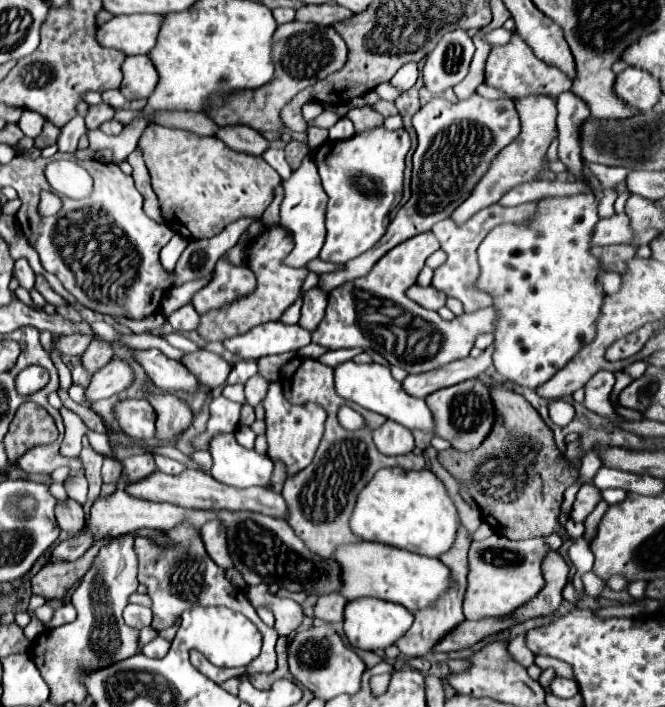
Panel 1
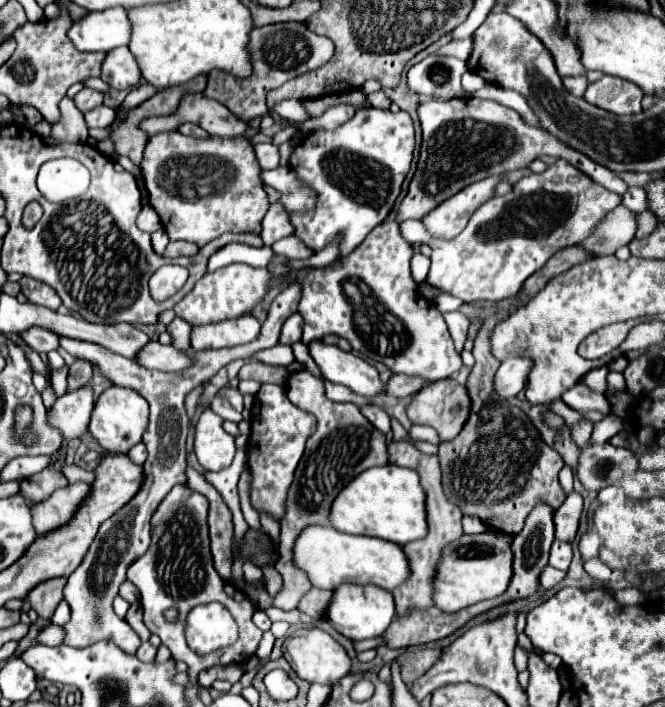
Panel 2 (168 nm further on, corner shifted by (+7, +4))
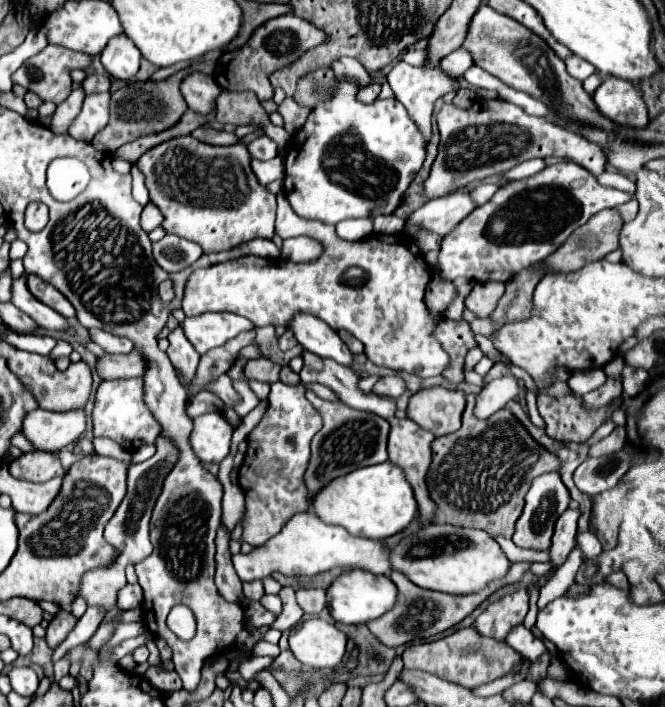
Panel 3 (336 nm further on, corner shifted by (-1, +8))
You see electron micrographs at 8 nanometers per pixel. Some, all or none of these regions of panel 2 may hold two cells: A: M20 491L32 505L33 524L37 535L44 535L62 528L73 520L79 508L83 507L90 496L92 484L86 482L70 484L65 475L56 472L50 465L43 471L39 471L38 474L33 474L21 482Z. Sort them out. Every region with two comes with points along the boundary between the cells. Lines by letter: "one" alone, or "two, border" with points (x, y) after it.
A: two, border (69, 483), (57, 489), (46, 499), (32, 505)

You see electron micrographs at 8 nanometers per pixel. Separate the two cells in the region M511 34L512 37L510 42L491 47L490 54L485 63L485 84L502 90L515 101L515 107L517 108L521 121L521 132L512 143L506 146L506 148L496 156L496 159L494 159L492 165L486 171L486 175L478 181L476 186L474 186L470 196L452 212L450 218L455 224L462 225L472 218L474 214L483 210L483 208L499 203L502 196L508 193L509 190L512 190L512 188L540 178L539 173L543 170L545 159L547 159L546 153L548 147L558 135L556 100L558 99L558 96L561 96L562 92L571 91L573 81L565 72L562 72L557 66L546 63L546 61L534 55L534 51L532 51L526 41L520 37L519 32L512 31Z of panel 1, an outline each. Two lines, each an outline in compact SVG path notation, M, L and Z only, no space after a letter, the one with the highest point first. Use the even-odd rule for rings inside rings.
M512 31L510 42L491 47L485 63L485 84L507 93L511 99L528 96L546 96L557 100L562 92L571 91L573 81L560 68L534 55L534 51L520 37L519 32Z
M528 96L514 101L521 121L520 135L496 156L486 175L474 186L470 196L452 212L450 218L455 224L462 225L483 208L499 203L502 196L512 188L540 178L539 173L547 159L548 147L558 135L557 101L546 96Z

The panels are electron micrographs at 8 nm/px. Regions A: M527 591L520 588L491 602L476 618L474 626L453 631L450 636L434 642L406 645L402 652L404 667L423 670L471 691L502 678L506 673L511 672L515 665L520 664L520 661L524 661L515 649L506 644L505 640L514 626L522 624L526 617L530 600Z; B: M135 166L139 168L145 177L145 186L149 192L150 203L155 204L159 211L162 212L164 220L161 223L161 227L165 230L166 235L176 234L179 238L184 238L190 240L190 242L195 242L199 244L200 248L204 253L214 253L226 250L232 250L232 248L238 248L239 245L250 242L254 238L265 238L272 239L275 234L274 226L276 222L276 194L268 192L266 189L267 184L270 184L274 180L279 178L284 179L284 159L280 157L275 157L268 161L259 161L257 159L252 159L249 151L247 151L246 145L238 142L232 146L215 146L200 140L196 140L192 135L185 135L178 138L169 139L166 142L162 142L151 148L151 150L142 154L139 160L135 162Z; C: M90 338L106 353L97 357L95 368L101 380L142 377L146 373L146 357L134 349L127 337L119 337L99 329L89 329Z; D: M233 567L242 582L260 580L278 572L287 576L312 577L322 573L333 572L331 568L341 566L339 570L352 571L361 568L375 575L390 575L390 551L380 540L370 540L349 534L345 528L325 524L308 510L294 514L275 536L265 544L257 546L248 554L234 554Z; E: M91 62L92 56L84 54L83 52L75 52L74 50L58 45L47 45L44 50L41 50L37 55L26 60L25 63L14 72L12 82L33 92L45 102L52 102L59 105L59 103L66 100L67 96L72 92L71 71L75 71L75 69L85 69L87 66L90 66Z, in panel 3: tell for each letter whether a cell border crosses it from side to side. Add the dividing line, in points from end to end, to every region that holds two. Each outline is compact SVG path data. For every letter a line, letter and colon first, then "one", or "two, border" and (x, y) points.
A: two, border (474, 626), (480, 634), (504, 641)
B: two, border (252, 159), (249, 162), (250, 169), (256, 179), (265, 187)
C: two, border (134, 349), (127, 353), (106, 353)
D: one
E: one

